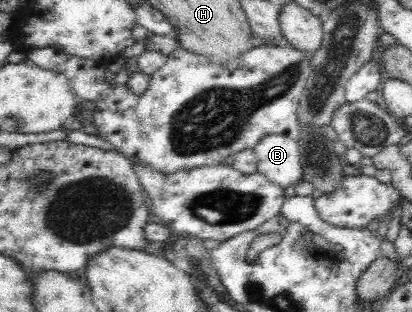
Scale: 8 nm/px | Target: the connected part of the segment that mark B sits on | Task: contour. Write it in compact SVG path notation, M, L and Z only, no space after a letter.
M264 134L251 149L257 158L257 170L291 192L301 178L302 154L297 141L285 134Z

